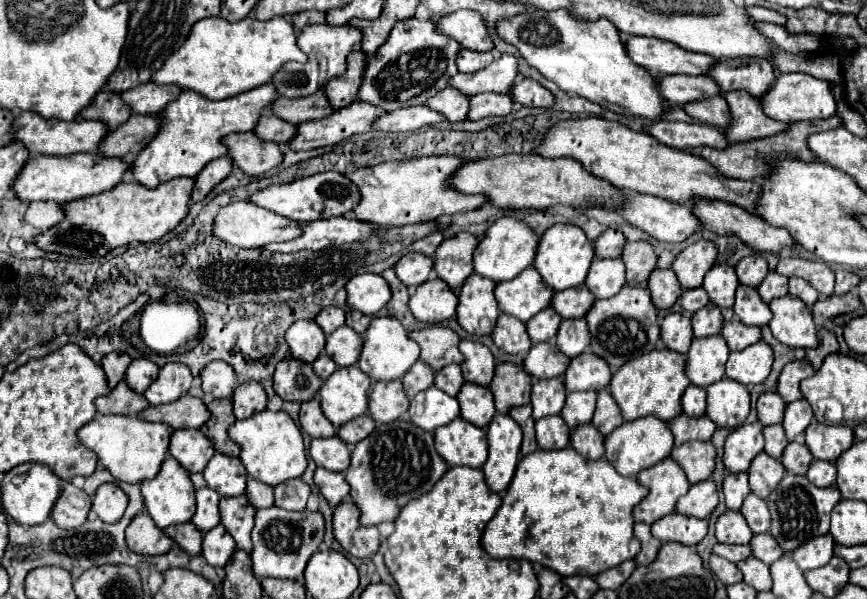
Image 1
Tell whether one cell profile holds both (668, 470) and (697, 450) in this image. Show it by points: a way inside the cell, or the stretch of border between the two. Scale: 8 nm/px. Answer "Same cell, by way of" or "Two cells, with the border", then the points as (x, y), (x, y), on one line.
Two cells, with the border (669, 458), (672, 458), (676, 463), (678, 463), (678, 465), (680, 465), (680, 467), (683, 469), (683, 472), (686, 474), (688, 481), (691, 484)

